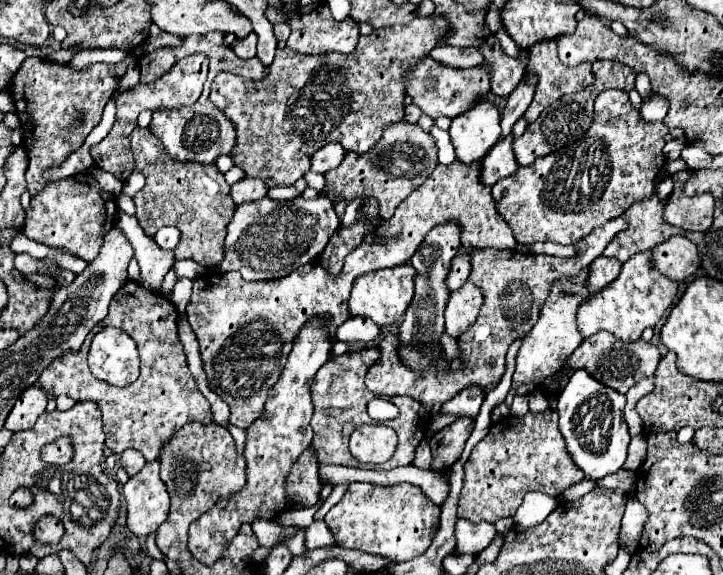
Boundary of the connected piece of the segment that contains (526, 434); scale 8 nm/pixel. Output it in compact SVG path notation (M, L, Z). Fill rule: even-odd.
M556 411L526 413L524 417L500 419L498 423L494 423L490 427L488 435L472 449L472 455L466 463L464 487L460 491L458 517L468 519L472 523L478 523L482 519L496 523L502 517L512 517L528 491L542 491L550 497L560 497L570 485L576 485L582 479L584 479L584 475L582 475L582 471L578 471L578 467L574 467L570 453L566 451L562 433L558 431L558 413Z

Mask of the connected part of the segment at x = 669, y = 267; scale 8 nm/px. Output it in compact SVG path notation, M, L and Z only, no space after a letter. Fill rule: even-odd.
M674 235L660 243L658 247L652 247L652 261L650 265L662 275L666 275L672 281L684 281L686 277L694 275L696 269L700 267L700 257L696 251L696 245L682 237Z

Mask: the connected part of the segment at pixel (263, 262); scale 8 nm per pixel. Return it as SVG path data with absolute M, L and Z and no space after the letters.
M318 195L314 199L296 197L292 201L272 201L268 197L256 203L244 203L236 207L228 225L226 251L220 265L210 267L218 273L238 271L246 281L280 279L292 273L294 267L310 263L322 253L332 233L340 227L340 219L328 197Z

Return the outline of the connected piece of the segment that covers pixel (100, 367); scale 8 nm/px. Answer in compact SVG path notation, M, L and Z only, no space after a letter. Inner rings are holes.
M104 327L94 335L88 351L88 363L98 379L118 387L130 385L138 379L140 359L136 343L118 329Z

